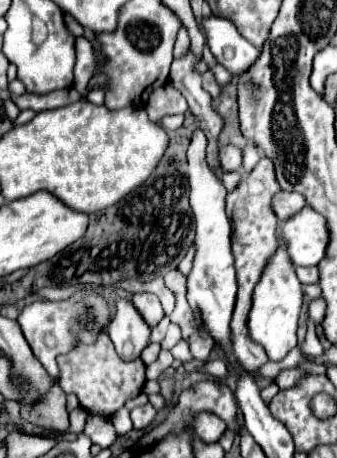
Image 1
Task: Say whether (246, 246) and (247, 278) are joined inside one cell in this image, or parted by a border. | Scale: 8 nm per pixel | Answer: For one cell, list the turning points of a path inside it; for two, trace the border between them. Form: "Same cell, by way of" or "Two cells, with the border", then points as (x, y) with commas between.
Same cell, by way of (250, 263)

